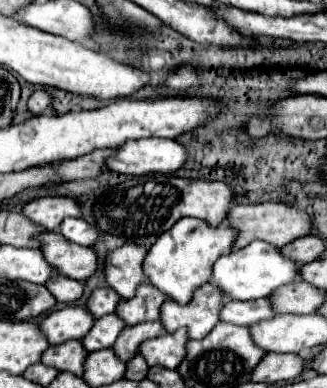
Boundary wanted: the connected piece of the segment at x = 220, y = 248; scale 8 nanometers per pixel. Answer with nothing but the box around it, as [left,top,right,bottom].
[143,218,235,304]

